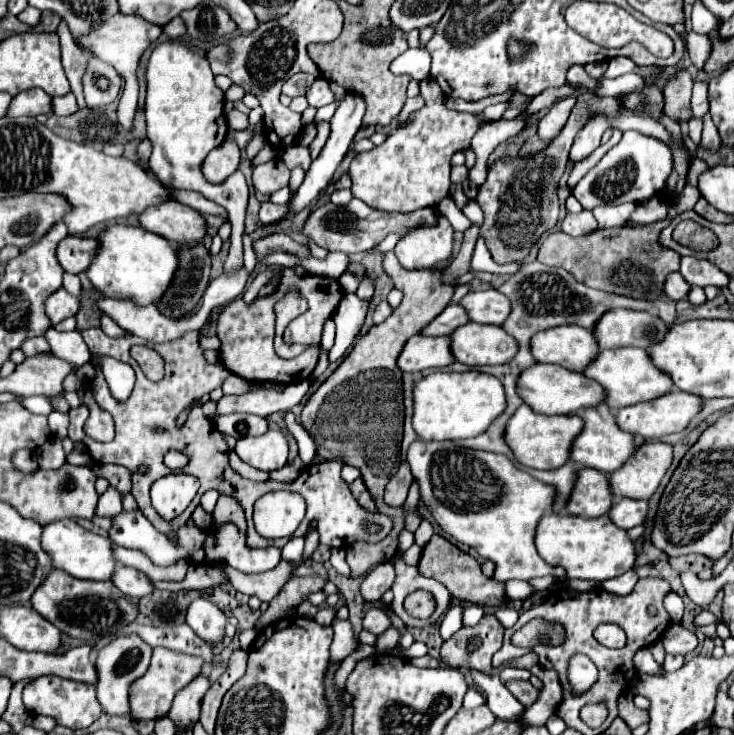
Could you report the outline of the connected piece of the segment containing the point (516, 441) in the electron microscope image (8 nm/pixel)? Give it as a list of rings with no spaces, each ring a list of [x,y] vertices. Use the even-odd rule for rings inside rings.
[[[522,404],[506,422],[504,426],[504,442],[512,450],[514,458],[526,466],[526,468],[538,468],[538,470],[554,470],[566,464],[572,440],[580,434],[582,420],[580,418],[550,418],[542,414],[534,414],[526,404]]]

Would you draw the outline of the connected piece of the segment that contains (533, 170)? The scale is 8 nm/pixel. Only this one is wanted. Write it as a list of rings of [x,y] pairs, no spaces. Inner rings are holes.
[[[582,92],[576,98],[576,106],[572,108],[572,116],[566,126],[562,128],[558,138],[554,138],[554,142],[550,142],[542,152],[536,152],[532,156],[504,156],[488,166],[488,178],[480,186],[476,200],[484,210],[484,224],[480,232],[496,264],[518,262],[526,258],[538,238],[558,224],[560,202],[556,190],[558,180],[566,170],[574,136],[594,114],[618,116],[620,112],[622,108],[618,98],[602,98],[590,92]]]

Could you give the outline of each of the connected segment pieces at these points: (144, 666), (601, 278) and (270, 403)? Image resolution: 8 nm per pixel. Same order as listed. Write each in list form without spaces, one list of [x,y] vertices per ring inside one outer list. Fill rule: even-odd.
[[[138,634],[118,636],[98,652],[98,658],[96,658],[96,668],[98,668],[96,692],[98,692],[98,700],[100,700],[106,714],[130,716],[128,688],[138,676],[142,676],[148,670],[150,658],[152,658],[152,646],[146,644]]]
[[[686,184],[678,198],[668,200],[666,220],[652,222],[652,224],[638,226],[638,228],[618,226],[618,228],[594,230],[580,238],[572,238],[572,236],[564,234],[562,230],[556,230],[540,242],[538,262],[548,264],[548,266],[562,266],[578,282],[582,282],[590,288],[596,288],[596,290],[606,290],[610,294],[620,294],[620,296],[638,298],[638,300],[658,300],[660,292],[664,296],[666,276],[680,270],[680,254],[674,250],[662,248],[658,244],[658,234],[678,214],[692,210],[694,204],[698,202],[698,198],[700,198],[698,190],[690,184]]]
[[[302,380],[302,382],[296,382],[296,384],[288,384],[282,390],[274,390],[274,388],[260,388],[258,390],[256,388],[256,390],[248,392],[248,394],[242,394],[242,396],[222,396],[218,400],[218,408],[216,408],[214,420],[218,416],[222,416],[222,414],[232,414],[232,412],[246,412],[246,414],[256,414],[256,416],[262,416],[262,418],[268,418],[270,414],[276,414],[276,412],[284,414],[284,412],[292,410],[304,398],[308,388],[310,388],[310,384],[306,380]]]

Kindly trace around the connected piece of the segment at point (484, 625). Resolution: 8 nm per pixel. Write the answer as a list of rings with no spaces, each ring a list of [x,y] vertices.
[[[486,614],[480,624],[472,628],[460,628],[452,638],[448,638],[440,650],[440,658],[460,670],[482,670],[484,674],[498,674],[492,668],[492,656],[502,646],[504,626],[494,614]]]

